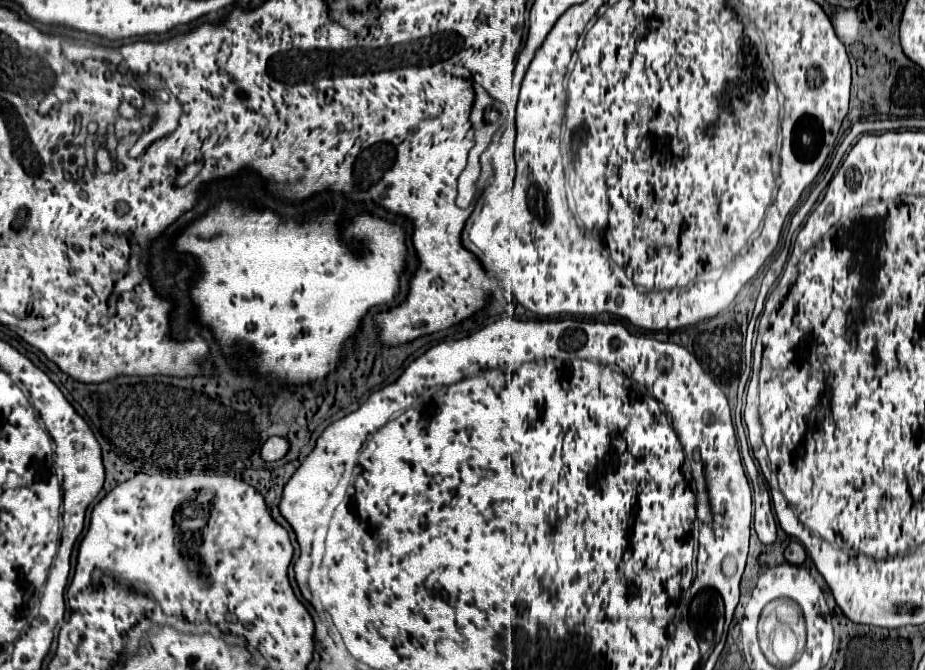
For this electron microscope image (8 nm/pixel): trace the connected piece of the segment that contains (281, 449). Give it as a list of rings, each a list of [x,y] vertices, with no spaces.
[[[272,436],[272,438],[268,438],[266,444],[262,446],[262,452],[260,452],[260,454],[262,454],[262,460],[274,462],[274,460],[284,458],[286,452],[288,452],[288,448],[290,448],[290,444],[288,444],[286,438],[282,438],[282,436]]]

